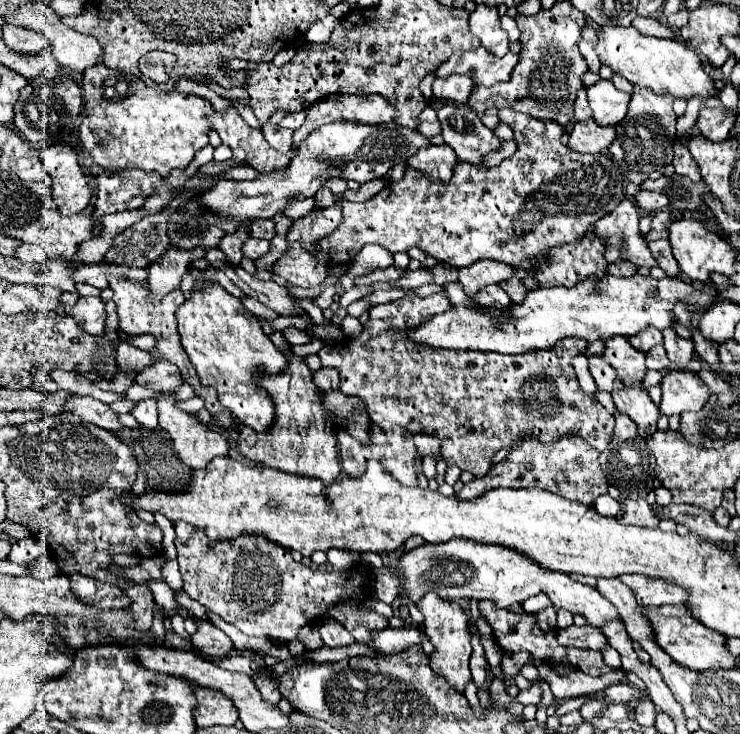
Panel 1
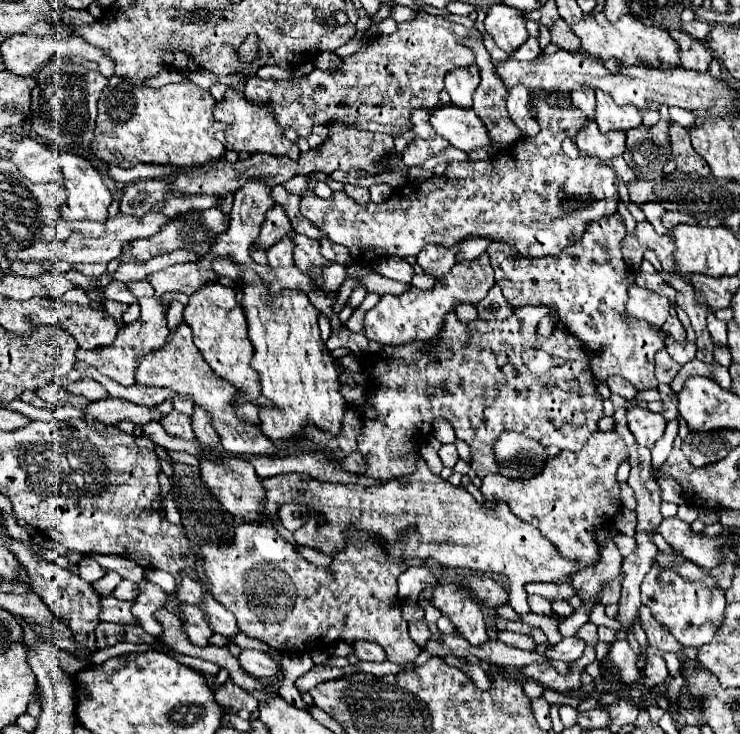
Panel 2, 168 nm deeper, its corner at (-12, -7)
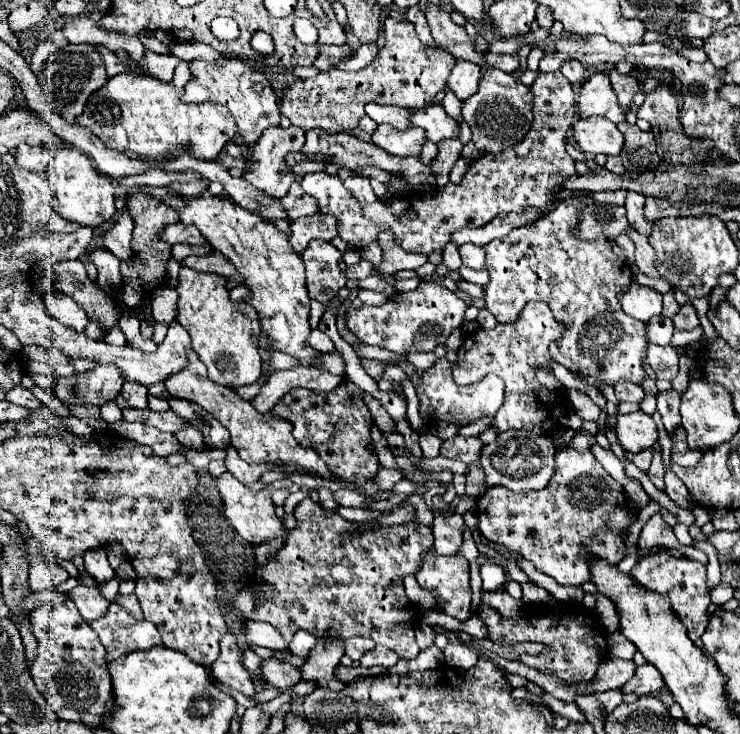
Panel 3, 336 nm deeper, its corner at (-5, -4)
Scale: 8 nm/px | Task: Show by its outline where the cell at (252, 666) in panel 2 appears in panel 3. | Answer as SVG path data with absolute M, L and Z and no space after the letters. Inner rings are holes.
M269 658L263 660L261 664L261 680L269 686L275 686L279 690L291 690L299 680L301 680L301 672L277 658Z

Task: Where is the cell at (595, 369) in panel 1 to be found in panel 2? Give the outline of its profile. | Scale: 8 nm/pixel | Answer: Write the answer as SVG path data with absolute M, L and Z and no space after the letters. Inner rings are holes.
M610 377L606 383L608 383L608 387L610 387L610 391L612 391L612 393L616 393L616 395L620 395L620 397L628 399L628 401L636 399L636 395L638 395L636 387L634 387L630 381L622 379L622 377Z

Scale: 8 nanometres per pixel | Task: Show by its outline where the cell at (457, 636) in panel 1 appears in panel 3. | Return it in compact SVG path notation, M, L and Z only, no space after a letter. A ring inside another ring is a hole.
M431 550L425 554L421 568L415 574L421 588L429 590L441 610L461 622L465 622L471 616L471 584L469 584L469 562L461 556L435 556Z

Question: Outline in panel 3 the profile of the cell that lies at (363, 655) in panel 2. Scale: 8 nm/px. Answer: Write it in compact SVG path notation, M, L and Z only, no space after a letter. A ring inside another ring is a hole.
M377 644L373 650L369 650L369 652L365 652L363 656L361 656L361 666L385 666L385 668L389 668L389 666L393 666L395 662L399 660L399 656L395 654L395 652L391 652L391 650L387 650L385 646L381 646L381 644Z

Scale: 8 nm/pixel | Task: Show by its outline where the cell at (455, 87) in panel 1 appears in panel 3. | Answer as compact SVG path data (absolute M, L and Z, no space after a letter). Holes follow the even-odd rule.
M457 60L457 64L451 70L447 88L459 98L459 100L467 100L469 96L473 96L477 92L477 84L479 84L479 74L481 68L473 62L467 60Z

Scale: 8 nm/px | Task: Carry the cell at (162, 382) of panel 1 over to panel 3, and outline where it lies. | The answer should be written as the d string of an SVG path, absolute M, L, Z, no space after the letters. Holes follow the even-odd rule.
M125 382L121 392L117 394L115 402L119 408L145 408L147 406L147 388L143 384Z

